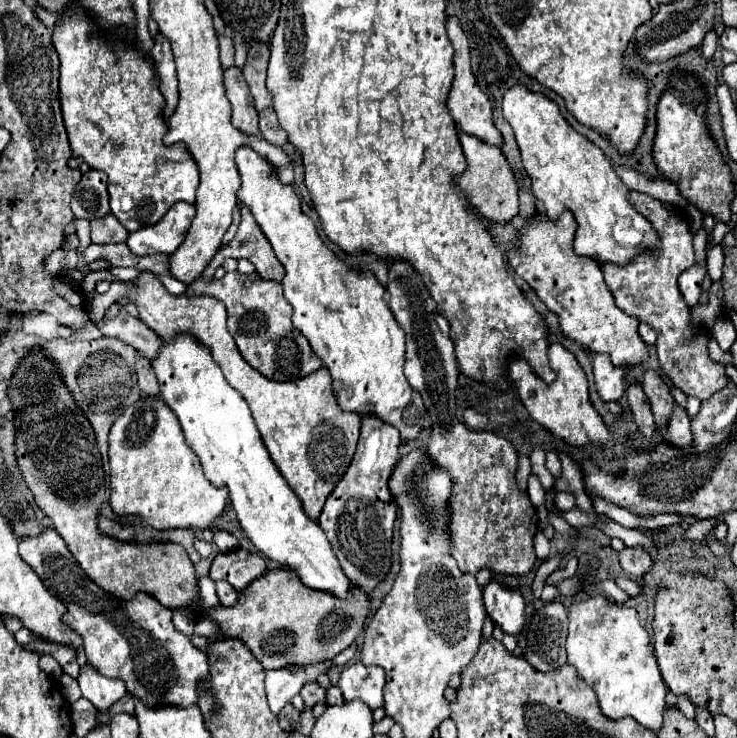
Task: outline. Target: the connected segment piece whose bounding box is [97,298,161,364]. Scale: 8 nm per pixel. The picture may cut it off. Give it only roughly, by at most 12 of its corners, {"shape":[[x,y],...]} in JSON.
{"shape":[[127,298],[117,300],[121,314],[101,320],[105,336],[131,344],[153,364],[161,340],[141,320],[125,312]]}

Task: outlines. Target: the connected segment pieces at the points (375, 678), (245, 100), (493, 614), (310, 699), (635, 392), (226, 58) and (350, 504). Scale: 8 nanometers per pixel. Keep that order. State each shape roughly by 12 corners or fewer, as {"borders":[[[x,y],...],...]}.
{"borders":[[[345,666],[339,688],[347,702],[383,708],[385,670]],[[239,68],[225,70],[233,126],[261,134],[255,102]],[[489,582],[483,592],[493,624],[521,636],[529,624],[519,592]],[[309,682],[301,690],[305,706],[327,704],[325,690],[317,682]],[[639,384],[627,388],[637,430],[649,440],[655,422]],[[219,36],[223,68],[233,66],[233,38]],[[363,418],[319,526],[371,594],[391,570],[399,430]]]}

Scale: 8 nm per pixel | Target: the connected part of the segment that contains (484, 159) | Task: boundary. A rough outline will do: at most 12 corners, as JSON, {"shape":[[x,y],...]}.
{"shape":[[459,132],[457,178],[483,218],[519,214],[519,186],[503,152]]}

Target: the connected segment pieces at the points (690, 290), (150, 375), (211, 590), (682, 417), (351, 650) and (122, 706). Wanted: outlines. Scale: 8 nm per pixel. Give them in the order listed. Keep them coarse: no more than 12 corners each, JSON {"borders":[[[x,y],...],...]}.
{"borders":[[[707,232],[695,234],[695,264],[679,276],[679,290],[689,306],[701,296],[707,274]],[[139,354],[137,380],[147,396],[161,398],[151,364]],[[209,576],[198,579],[201,604],[219,606],[215,582]],[[675,406],[667,438],[673,446],[691,444],[691,418]],[[353,643],[331,660],[331,666],[348,664],[357,652]],[[126,694],[109,708],[111,717],[118,713],[136,716],[133,696]]]}

